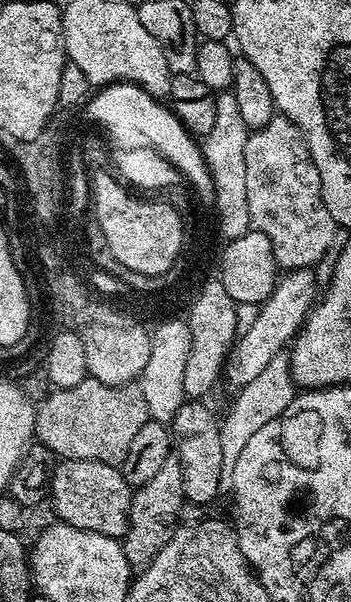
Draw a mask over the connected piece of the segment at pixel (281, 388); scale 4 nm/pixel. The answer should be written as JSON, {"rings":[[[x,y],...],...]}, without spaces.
{"rings":[[[286,354],[277,355],[267,364],[266,368],[254,378],[249,385],[240,388],[226,417],[222,418],[221,426],[221,448],[222,465],[221,477],[218,485],[218,496],[227,497],[231,495],[233,485],[233,468],[245,449],[246,442],[250,440],[269,421],[275,420],[277,416],[283,415],[285,409],[297,394],[297,388],[292,381],[290,358]]]}

